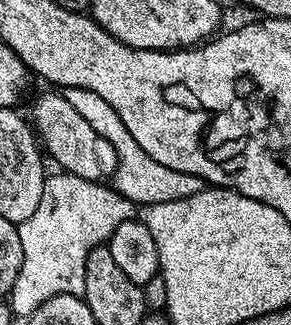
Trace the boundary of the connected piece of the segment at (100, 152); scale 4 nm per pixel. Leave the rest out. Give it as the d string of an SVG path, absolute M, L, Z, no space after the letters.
M58 90L46 91L50 92L40 95L35 100L30 116L28 115L45 155L49 159L51 156L63 172L94 181L109 181L118 164L117 152L112 148L112 143L92 130L88 118L83 118L77 113L75 106L68 103L65 93Z

